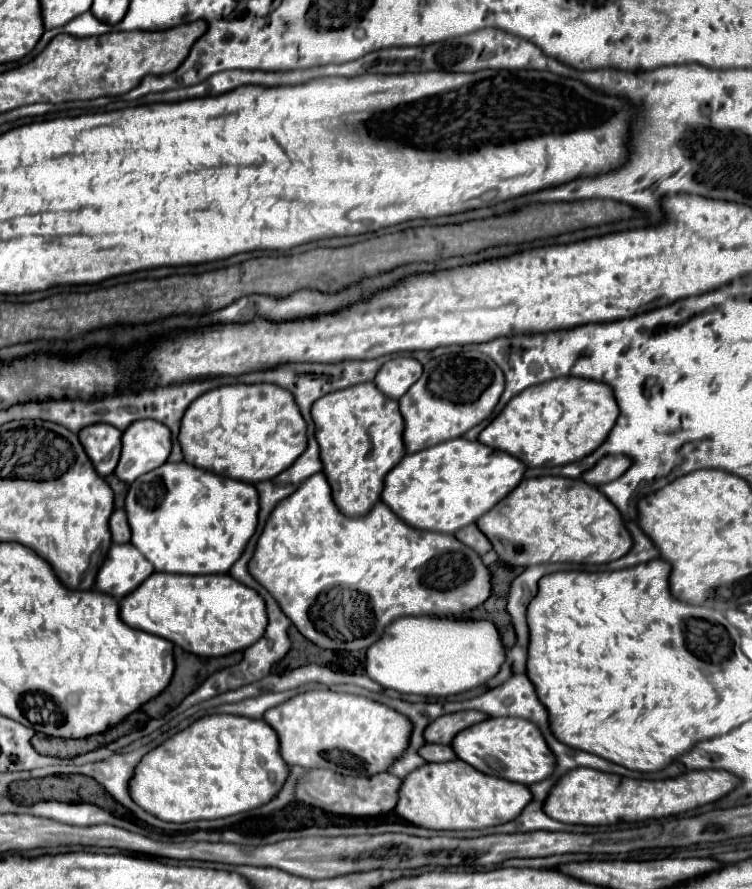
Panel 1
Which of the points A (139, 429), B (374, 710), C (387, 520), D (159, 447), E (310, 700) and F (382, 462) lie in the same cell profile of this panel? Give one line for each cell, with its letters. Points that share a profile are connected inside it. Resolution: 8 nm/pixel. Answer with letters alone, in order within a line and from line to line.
A D
B E
C
F

